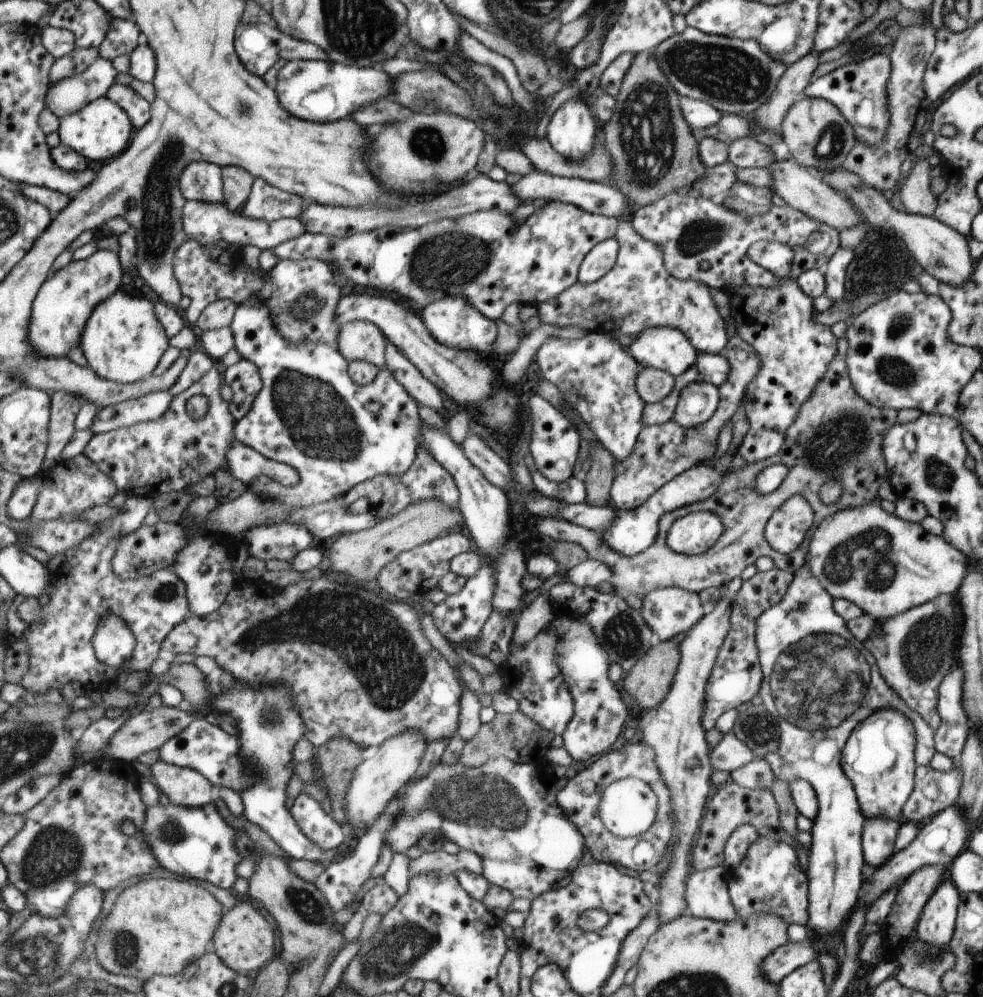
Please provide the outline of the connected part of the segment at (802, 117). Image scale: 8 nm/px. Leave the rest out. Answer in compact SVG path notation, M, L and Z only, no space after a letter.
M802 97L796 101L791 109L787 110L779 133L794 162L819 177L823 173L839 169L857 144L853 128L843 119L838 108L822 99Z

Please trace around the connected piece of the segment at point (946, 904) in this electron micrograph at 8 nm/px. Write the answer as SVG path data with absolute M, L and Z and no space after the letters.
M943 878L933 896L927 900L921 917L918 919L914 930L917 939L938 949L947 948L954 935L960 904L961 895L953 881Z

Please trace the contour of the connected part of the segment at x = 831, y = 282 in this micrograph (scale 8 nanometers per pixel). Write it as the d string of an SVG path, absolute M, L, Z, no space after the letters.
M840 249L831 256L824 265L822 272L825 275L825 294L829 301L840 303L845 290L845 270L852 258L851 249Z

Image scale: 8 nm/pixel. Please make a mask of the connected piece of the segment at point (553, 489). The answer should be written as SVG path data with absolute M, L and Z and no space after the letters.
M531 462L527 466L529 466L529 474L531 474L531 482L533 482L535 490L541 492L543 496L551 496L551 498L563 500L567 504L585 502L586 491L582 480L571 477L563 482L551 482L541 476L539 470Z

